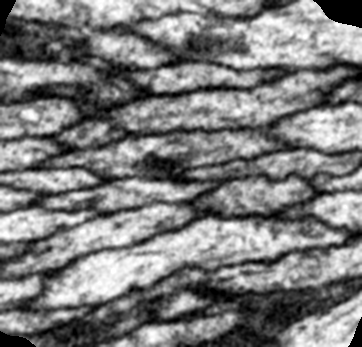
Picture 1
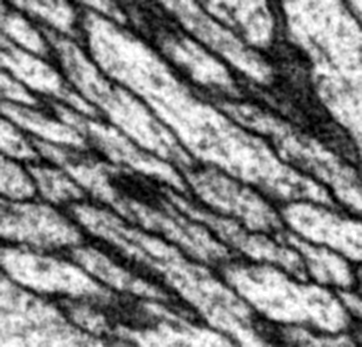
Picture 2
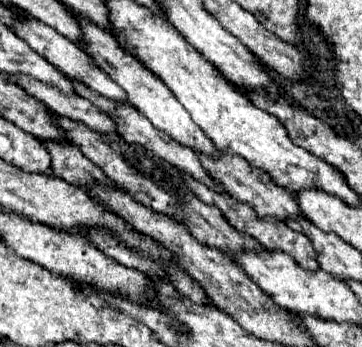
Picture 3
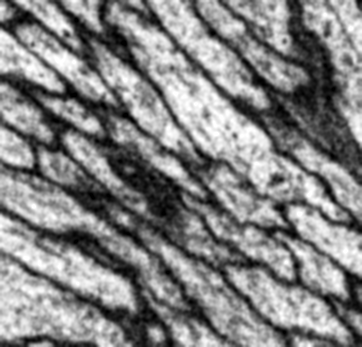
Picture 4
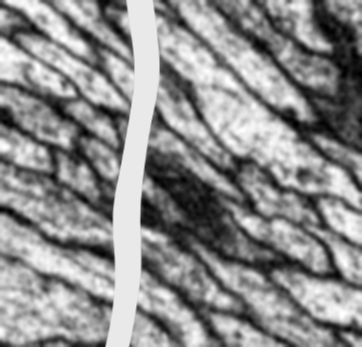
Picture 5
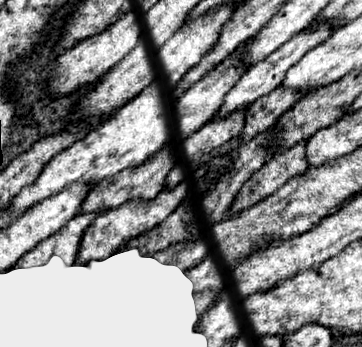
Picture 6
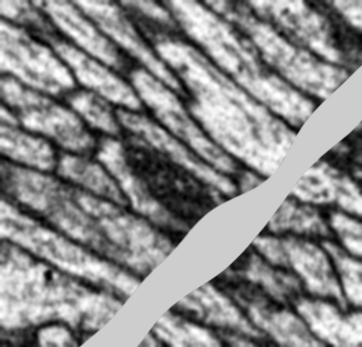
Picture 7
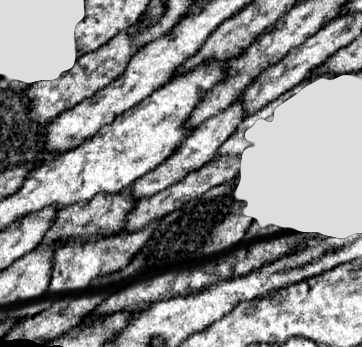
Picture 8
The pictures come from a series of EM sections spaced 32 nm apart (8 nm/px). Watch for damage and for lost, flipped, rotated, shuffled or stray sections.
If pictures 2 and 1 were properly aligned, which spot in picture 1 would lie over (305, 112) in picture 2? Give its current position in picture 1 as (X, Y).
(294, 304)

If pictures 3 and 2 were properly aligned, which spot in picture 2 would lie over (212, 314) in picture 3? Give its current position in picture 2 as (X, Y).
(207, 333)

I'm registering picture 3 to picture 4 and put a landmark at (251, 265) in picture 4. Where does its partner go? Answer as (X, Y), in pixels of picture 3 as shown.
(273, 257)

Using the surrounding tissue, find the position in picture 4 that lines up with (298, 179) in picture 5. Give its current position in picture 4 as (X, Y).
(274, 188)

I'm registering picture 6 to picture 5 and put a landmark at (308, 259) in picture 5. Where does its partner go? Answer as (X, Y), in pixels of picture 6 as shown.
(106, 242)

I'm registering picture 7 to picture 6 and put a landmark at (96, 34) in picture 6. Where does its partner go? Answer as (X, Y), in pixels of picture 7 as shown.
(297, 44)

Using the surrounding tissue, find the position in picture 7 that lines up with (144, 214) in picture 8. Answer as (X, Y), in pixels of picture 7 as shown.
(226, 189)

